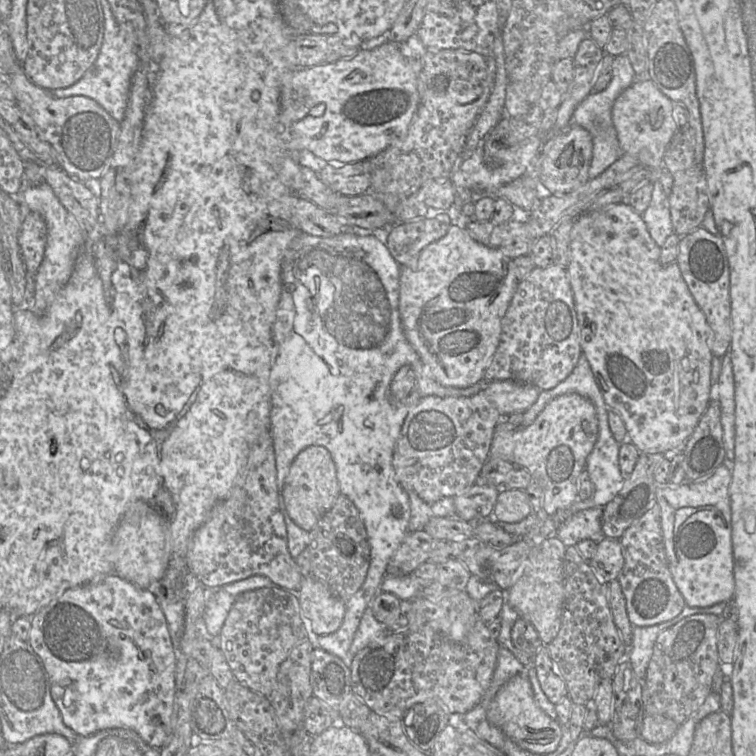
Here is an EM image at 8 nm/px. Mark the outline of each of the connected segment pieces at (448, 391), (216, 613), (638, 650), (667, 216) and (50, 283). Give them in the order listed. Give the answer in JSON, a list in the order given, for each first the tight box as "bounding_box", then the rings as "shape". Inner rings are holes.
[{"bounding_box":[411,357,487,397],"shape":[[[420,357],[419,361],[413,362],[411,366],[415,373],[416,389],[420,397],[432,395],[439,397],[469,397],[486,388],[487,383],[483,380],[466,388],[442,386],[434,379]]]},{"bounding_box":[203,575,275,637],"shape":[[[253,575],[216,588],[205,588],[207,598],[203,612],[203,626],[210,637],[218,637],[235,600],[242,593],[275,586],[262,575]]]},{"bounding_box":[627,602,727,680],"shape":[[[720,602],[710,607],[693,608],[685,606],[682,612],[672,620],[655,624],[652,626],[633,627],[632,642],[627,648],[627,658],[640,680],[644,680],[647,668],[653,654],[654,645],[657,637],[666,629],[674,626],[682,619],[694,614],[715,614],[722,616],[727,602]]]},{"bounding_box":[641,182,674,248],"shape":[[[659,182],[653,183],[653,194],[648,208],[641,214],[654,242],[661,248],[674,233],[669,197]]]},{"bounding_box":[13,172,84,316],"shape":[[[25,172],[23,187],[13,195],[18,198],[25,211],[39,213],[47,227],[47,242],[43,260],[34,275],[35,289],[32,312],[43,316],[54,301],[57,294],[68,282],[73,271],[75,259],[84,244],[84,233],[75,217],[64,207],[48,183],[32,184],[26,182]]]}]

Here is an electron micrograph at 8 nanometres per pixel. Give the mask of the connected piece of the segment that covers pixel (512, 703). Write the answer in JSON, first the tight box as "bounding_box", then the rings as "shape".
{"bounding_box":[486,674,562,754],"shape":[[[526,674],[512,677],[501,687],[487,710],[486,720],[499,728],[518,747],[533,754],[554,752],[562,736],[560,723],[550,718],[536,703]]]}

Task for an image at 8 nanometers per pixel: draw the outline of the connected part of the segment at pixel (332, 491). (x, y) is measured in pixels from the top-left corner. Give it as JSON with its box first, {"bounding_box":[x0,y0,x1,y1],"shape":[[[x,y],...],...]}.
{"bounding_box":[284,445,339,533],"shape":[[[320,445],[302,450],[293,461],[284,483],[285,507],[293,522],[310,533],[321,517],[333,506],[339,493],[336,466],[331,453]]]}

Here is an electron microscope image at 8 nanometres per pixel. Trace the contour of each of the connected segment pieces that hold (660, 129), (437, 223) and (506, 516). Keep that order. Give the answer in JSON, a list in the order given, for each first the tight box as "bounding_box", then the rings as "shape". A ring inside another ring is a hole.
[{"bounding_box":[612,77,679,169],"shape":[[[638,77],[624,90],[612,107],[612,121],[623,155],[637,158],[639,165],[650,169],[662,169],[665,152],[679,128],[673,117],[673,107],[673,102],[648,77]]]},{"bounding_box":[386,212,451,267],"shape":[[[448,212],[431,218],[397,223],[389,228],[386,245],[400,267],[409,266],[427,245],[444,237],[451,224]]]},{"bounding_box":[492,489,532,523],"shape":[[[520,489],[498,493],[492,516],[497,523],[517,523],[527,518],[532,506],[527,494]]]}]

